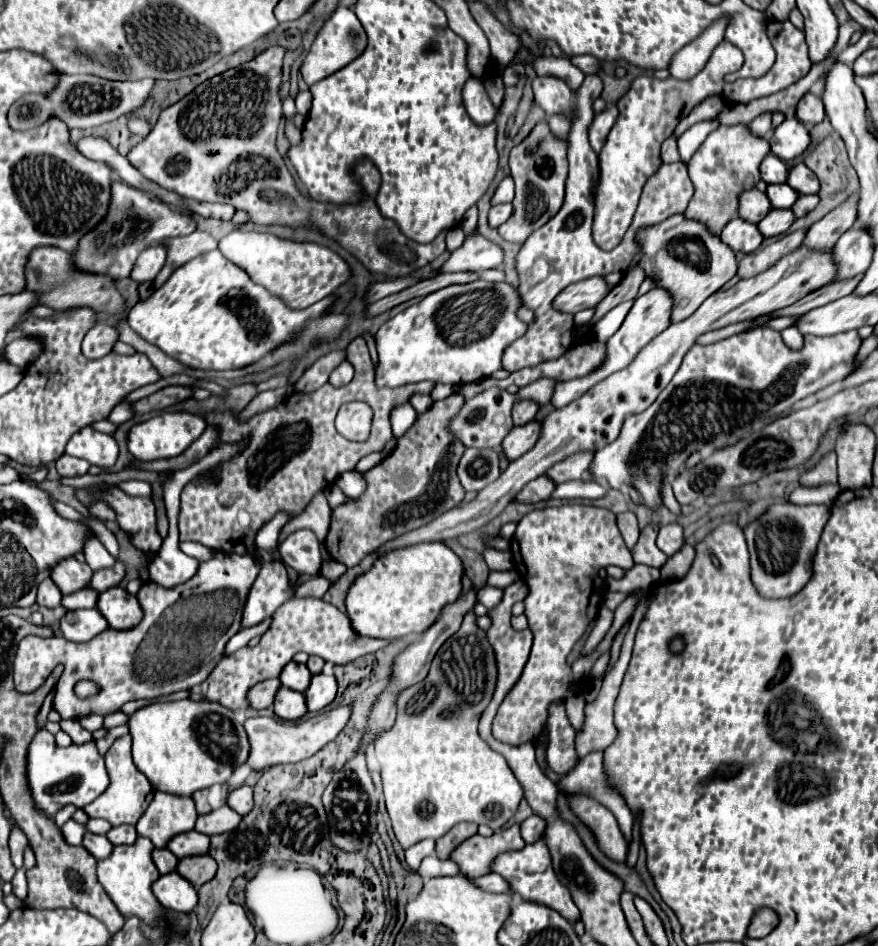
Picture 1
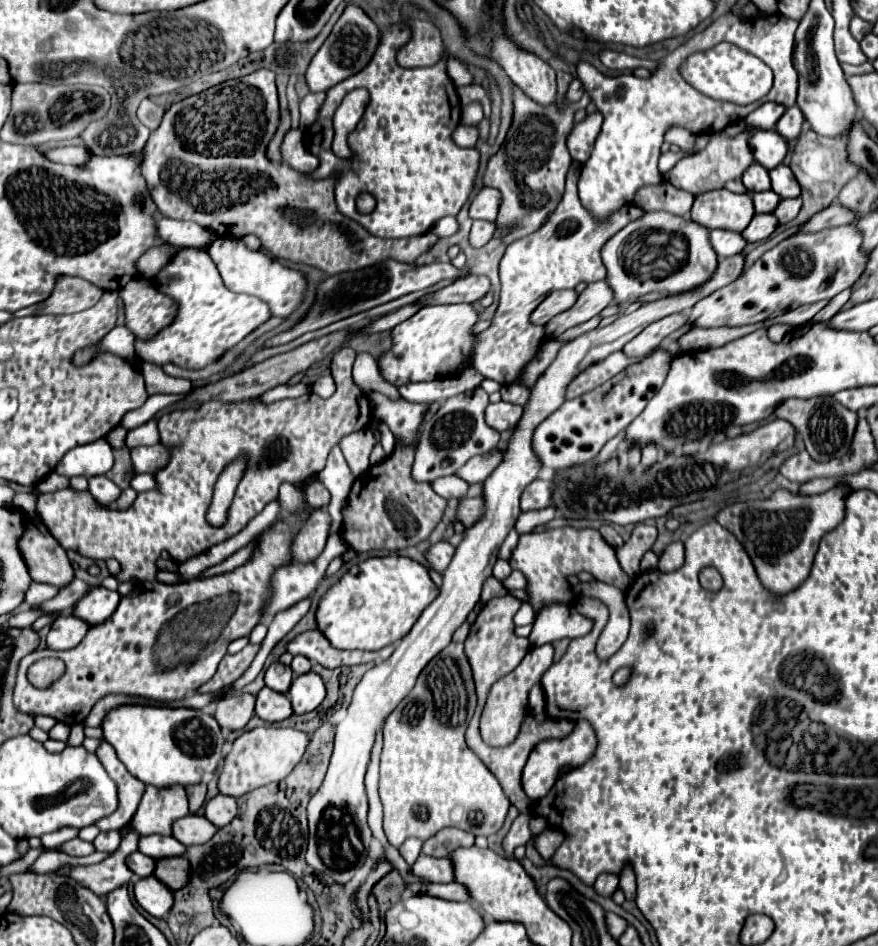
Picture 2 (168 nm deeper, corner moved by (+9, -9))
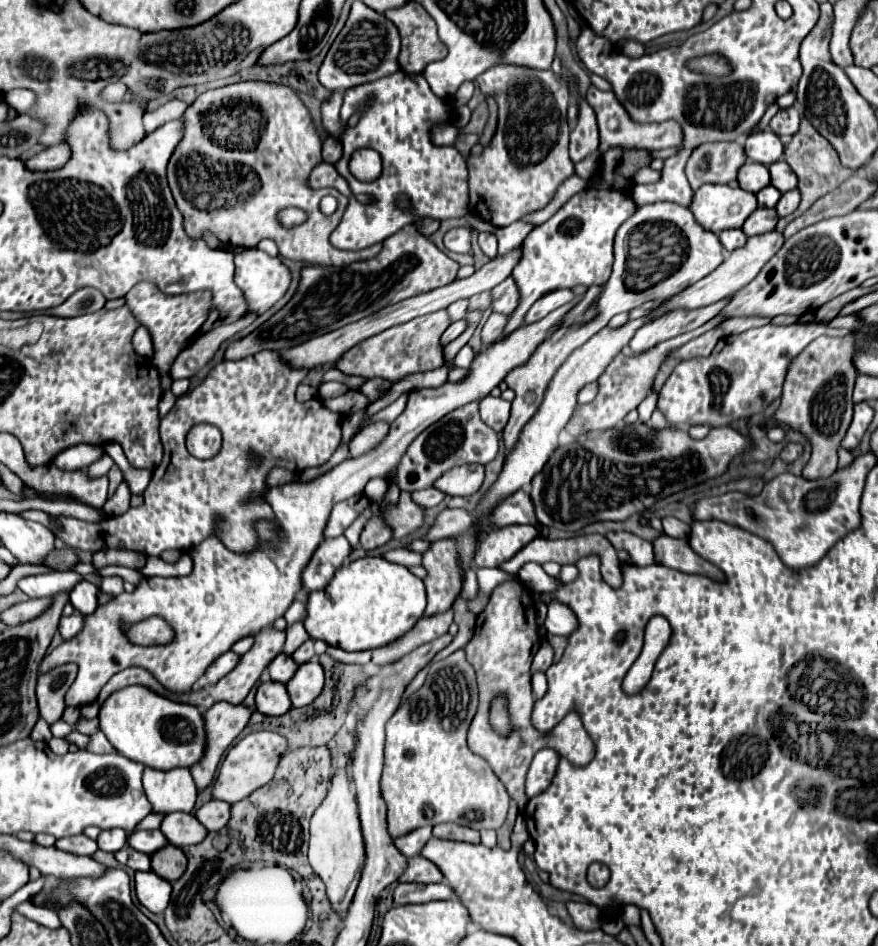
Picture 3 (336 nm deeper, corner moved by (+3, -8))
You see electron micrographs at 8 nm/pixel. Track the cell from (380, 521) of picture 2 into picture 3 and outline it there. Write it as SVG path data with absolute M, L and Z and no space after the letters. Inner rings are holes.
M401 493L399 503L391 505L385 513L387 523L393 527L393 537L401 539L413 531L417 531L423 525L423 507L417 507L411 499L409 493Z

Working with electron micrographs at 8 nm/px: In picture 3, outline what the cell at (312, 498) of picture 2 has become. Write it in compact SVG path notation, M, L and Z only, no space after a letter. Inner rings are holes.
M579 297L569 301L565 307L551 311L541 321L521 325L491 347L479 351L465 379L457 383L445 381L441 387L411 391L405 411L391 423L385 439L365 455L357 459L345 459L313 481L291 481L279 487L269 487L265 491L265 501L275 511L283 531L275 535L275 529L269 523L259 523L263 549L257 549L251 555L237 555L223 547L219 539L205 539L191 549L193 570L189 577L143 577L133 593L121 593L115 601L99 605L91 615L85 617L85 625L79 635L63 641L41 661L39 673L65 663L79 665L79 675L65 697L65 703L71 707L81 707L97 699L101 687L115 673L127 667L145 667L171 691L191 691L213 659L229 651L231 645L241 637L255 635L255 631L261 627L273 625L273 621L287 611L295 595L301 591L301 573L323 539L323 529L333 505L361 493L371 477L385 479L385 475L389 475L389 471L399 463L411 441L425 427L437 423L441 417L463 407L465 403L487 397L507 377L509 371L529 361L535 349L561 327L563 317L577 303ZM151 615L165 617L167 623L177 631L177 639L169 643L169 647L137 647L129 643L125 635L121 635L121 621L137 623Z

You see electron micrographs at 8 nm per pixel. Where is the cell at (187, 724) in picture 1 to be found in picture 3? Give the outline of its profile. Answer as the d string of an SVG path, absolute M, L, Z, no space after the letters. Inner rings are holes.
M123 687L121 691L109 695L99 711L99 723L101 731L107 735L109 743L125 757L143 763L145 767L153 769L173 769L173 767L191 767L201 759L205 751L205 723L195 705L187 703L175 703L171 699L165 699L161 695L155 695L147 687Z

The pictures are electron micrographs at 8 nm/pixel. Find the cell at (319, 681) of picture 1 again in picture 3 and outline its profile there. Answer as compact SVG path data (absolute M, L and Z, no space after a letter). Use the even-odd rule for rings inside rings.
M317 657L299 665L295 675L287 683L287 691L289 691L293 707L305 707L313 703L323 689L323 681L325 681L323 667L319 665Z

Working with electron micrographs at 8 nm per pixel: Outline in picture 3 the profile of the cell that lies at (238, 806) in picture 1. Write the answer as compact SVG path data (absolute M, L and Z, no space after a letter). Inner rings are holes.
M211 799L209 803L201 805L197 811L195 811L195 817L197 821L207 829L207 831L219 831L221 827L227 825L229 821L229 807L227 803L221 803L217 799Z

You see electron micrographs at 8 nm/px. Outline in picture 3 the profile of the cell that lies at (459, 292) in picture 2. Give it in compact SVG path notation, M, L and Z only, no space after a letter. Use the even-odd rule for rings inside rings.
M509 277L503 283L499 283L497 287L493 287L491 293L493 293L493 311L503 313L505 317L513 315L513 311L519 305L519 289L517 289L513 277Z

